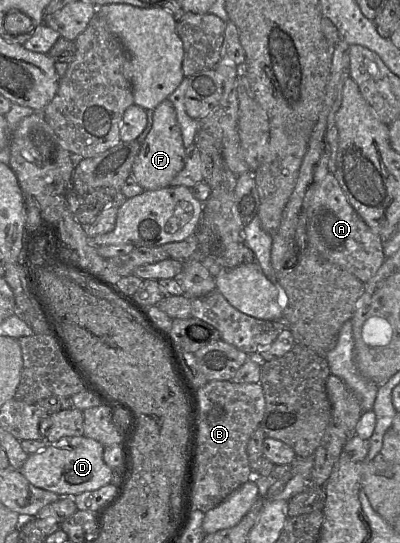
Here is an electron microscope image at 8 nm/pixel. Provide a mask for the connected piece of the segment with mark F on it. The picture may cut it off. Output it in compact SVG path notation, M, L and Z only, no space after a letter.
M169 99L163 100L153 109L152 126L141 143L132 166L131 175L143 190L157 190L171 185L173 178L184 166L185 146L183 145L176 112Z

